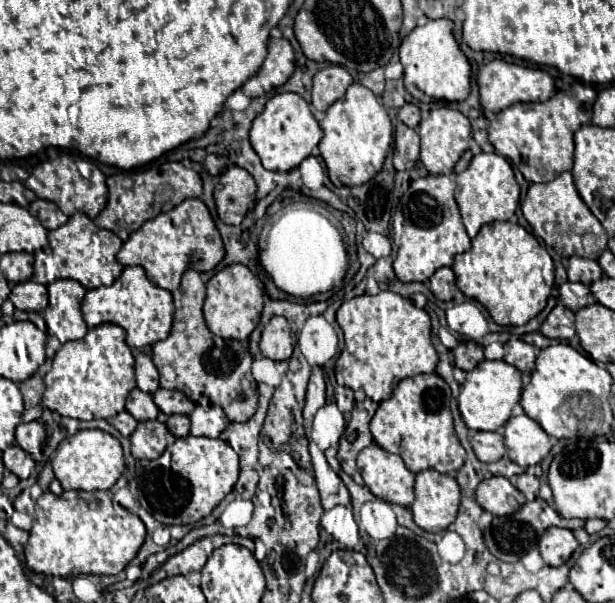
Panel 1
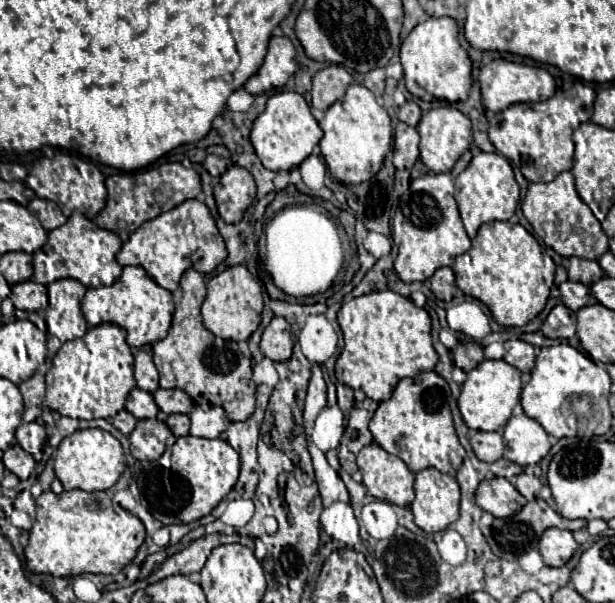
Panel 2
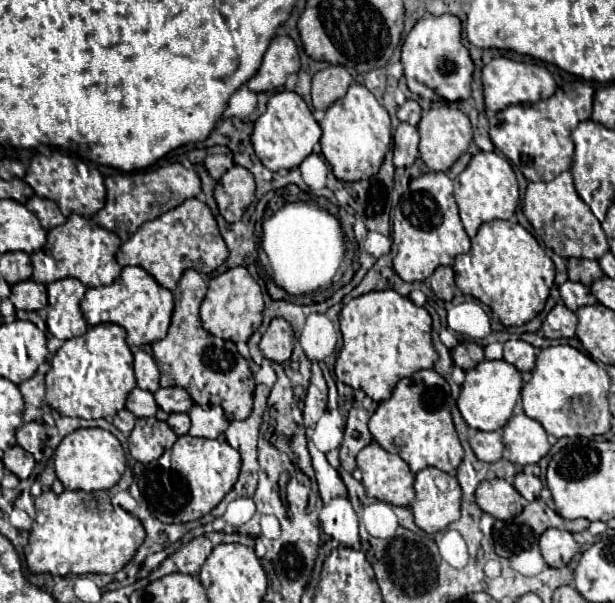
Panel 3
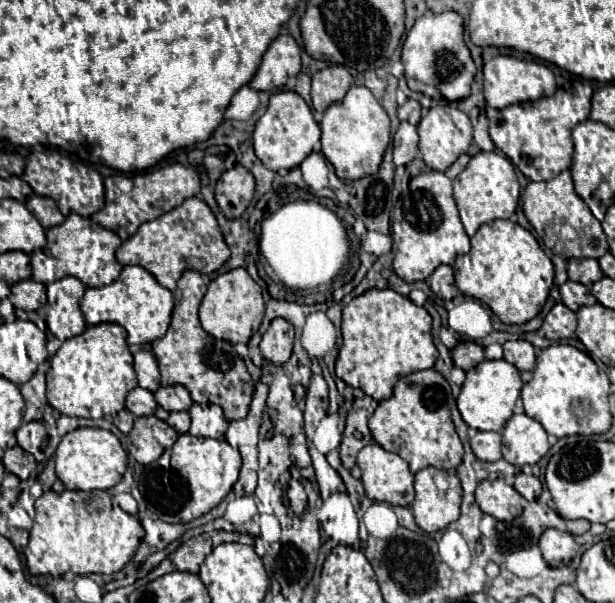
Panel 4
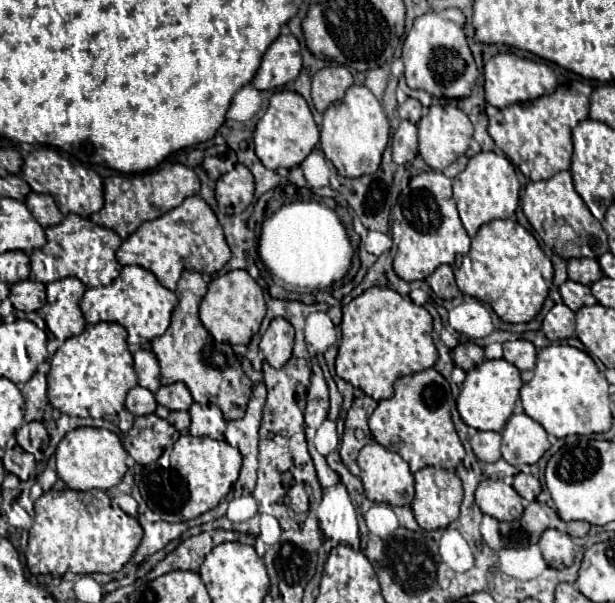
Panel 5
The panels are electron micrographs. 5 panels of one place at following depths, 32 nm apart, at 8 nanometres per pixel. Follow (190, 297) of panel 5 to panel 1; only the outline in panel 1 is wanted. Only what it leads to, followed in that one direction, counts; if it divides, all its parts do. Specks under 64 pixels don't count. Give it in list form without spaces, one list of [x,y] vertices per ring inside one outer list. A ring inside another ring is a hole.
[[[188,270],[182,276],[180,288],[174,292],[176,300],[176,318],[172,324],[172,332],[166,340],[156,342],[152,346],[152,360],[160,372],[160,386],[170,390],[184,392],[190,400],[200,404],[200,394],[204,394],[212,404],[224,408],[230,422],[248,422],[258,408],[258,388],[252,378],[252,356],[242,342],[216,338],[202,314],[206,298],[204,282],[196,270]],[[234,388],[242,388],[246,400],[242,404],[230,398]]]

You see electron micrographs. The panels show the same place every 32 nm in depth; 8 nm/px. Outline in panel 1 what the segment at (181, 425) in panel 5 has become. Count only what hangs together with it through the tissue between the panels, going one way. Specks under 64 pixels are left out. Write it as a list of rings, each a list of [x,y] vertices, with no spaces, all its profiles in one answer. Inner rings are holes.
[[[174,414],[174,416],[170,416],[170,418],[166,420],[166,426],[168,426],[168,430],[170,430],[176,438],[182,438],[182,436],[188,436],[188,434],[190,434],[190,418],[188,418],[188,416],[178,416],[178,414]]]

